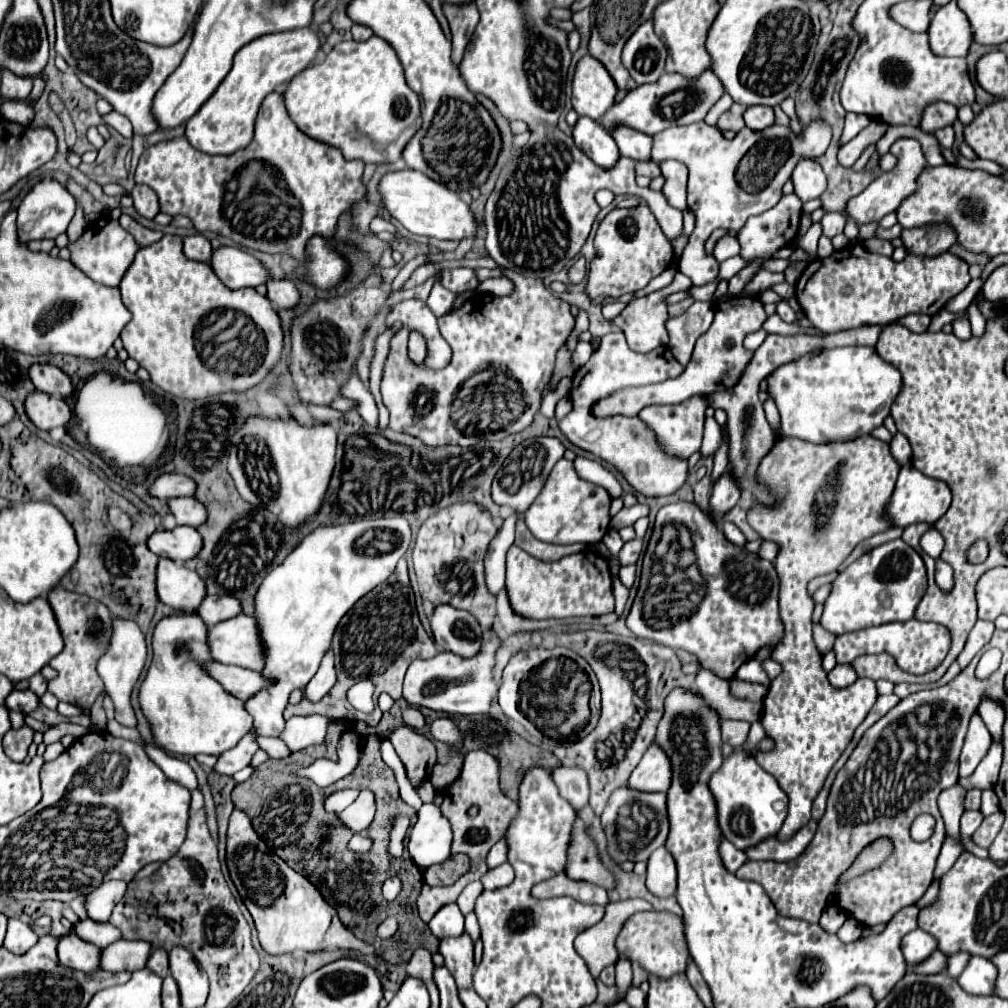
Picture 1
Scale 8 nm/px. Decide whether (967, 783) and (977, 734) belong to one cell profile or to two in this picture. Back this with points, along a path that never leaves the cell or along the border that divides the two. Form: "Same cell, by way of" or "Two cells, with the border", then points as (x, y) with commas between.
Two cells, with the border (960, 780), (972, 775), (980, 761), (989, 753), (991, 744), (994, 741)

